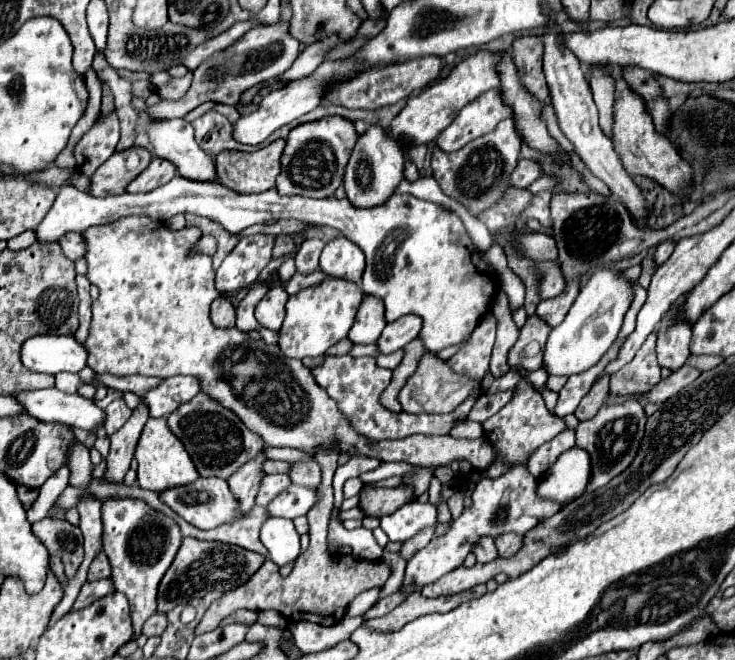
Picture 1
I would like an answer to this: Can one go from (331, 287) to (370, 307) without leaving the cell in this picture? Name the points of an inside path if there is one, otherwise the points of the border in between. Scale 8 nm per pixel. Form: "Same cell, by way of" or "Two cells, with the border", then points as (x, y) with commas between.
Two cells, with the border (348, 337), (348, 334), (352, 329), (358, 308), (360, 307), (360, 302), (362, 301), (362, 296), (364, 292)

